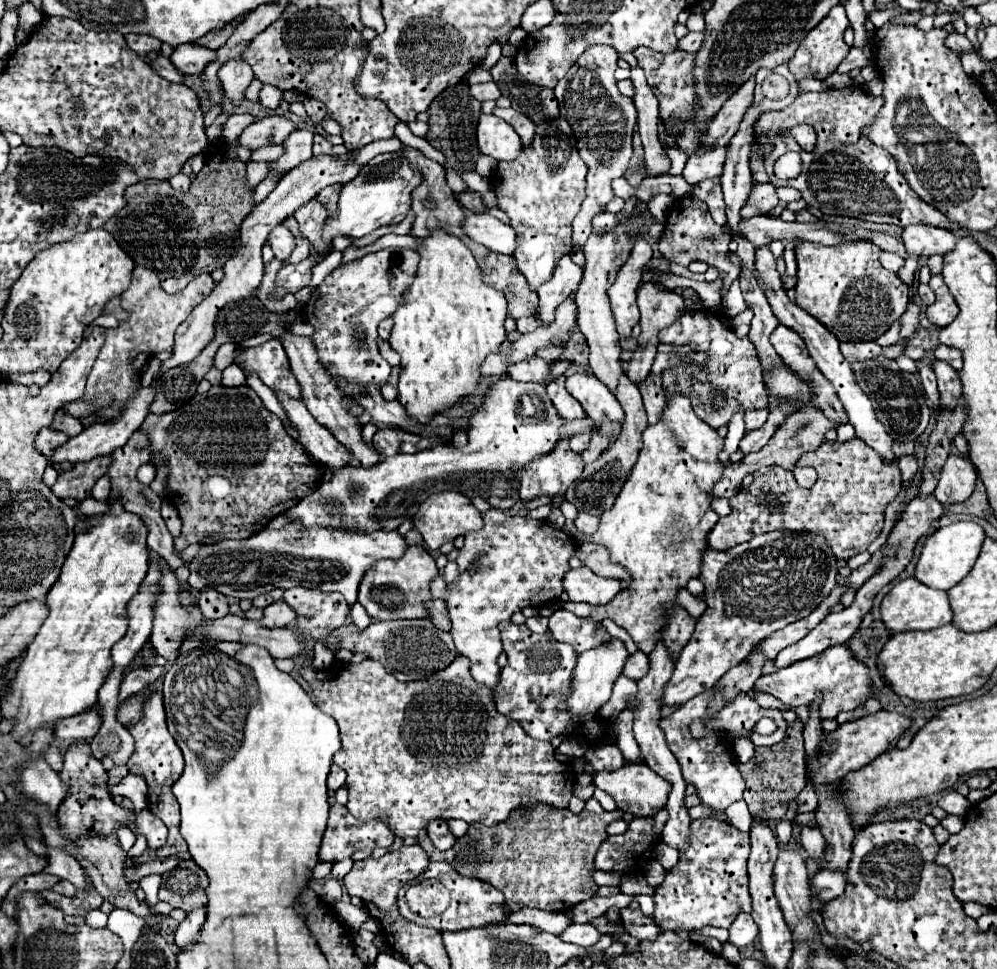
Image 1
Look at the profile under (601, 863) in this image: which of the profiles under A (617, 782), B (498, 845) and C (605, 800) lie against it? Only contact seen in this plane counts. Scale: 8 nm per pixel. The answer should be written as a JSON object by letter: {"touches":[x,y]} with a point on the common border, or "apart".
{"A":{"touches":[645,816]},"B":{"touches":[597,851]},"C":"apart"}

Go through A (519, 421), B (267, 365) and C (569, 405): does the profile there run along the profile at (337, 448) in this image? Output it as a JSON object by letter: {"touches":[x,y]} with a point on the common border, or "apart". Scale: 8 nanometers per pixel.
{"A":{"touches":[341,467]},"B":{"touches":[286,394]},"C":"apart"}

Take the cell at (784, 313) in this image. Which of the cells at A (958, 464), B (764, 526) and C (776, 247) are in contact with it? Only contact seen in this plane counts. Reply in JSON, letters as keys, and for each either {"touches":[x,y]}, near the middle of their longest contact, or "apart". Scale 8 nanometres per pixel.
{"A":"apart","B":{"touches":[874,450]},"C":{"touches":[775,262]}}

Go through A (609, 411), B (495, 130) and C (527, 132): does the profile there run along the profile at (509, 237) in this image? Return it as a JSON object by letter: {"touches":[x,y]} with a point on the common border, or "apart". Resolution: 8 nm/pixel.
{"A":"apart","B":"apart","C":"apart"}

